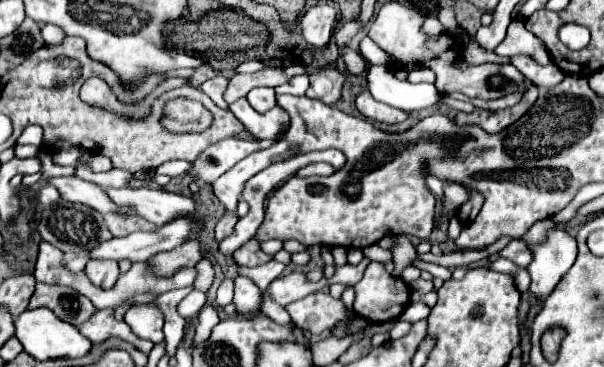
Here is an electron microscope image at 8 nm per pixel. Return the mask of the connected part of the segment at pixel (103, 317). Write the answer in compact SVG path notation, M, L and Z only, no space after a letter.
M115 307L97 309L95 315L91 315L83 325L79 325L79 331L87 335L93 343L103 343L111 337L117 337L121 341L131 343L139 351L151 351L154 344L145 339L139 339L135 333L131 333L130 327L124 321L115 319Z

